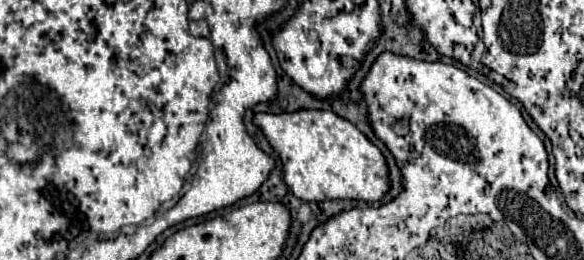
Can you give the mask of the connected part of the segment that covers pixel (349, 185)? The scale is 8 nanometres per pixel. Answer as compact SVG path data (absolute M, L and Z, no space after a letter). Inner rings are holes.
M296 110L296 112L258 112L252 120L266 136L272 150L280 156L284 164L284 182L290 192L304 202L322 202L322 200L380 200L388 188L388 168L382 152L348 120L340 118L330 110Z

